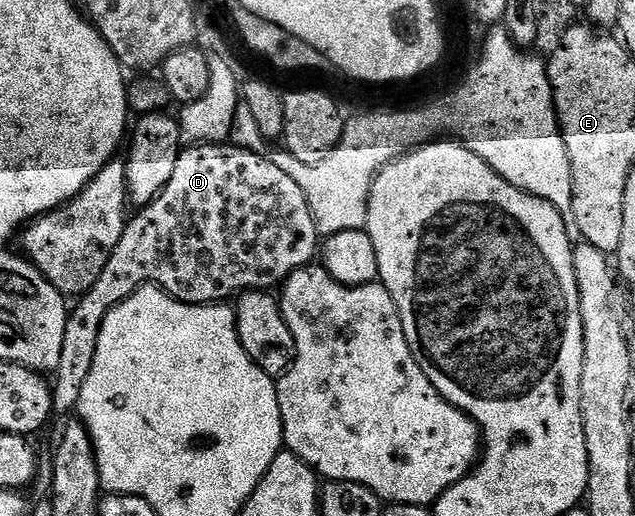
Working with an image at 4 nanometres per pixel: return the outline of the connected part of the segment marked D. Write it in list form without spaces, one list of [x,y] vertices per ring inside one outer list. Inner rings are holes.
[[[218,143],[184,146],[177,157],[177,165],[173,169],[173,177],[169,177],[169,185],[165,185],[165,189],[151,204],[135,213],[139,215],[132,214],[130,216],[127,228],[121,233],[121,241],[117,241],[117,249],[113,249],[105,269],[101,269],[101,277],[97,277],[95,284],[81,296],[76,302],[79,304],[72,311],[70,308],[69,314],[66,316],[63,324],[63,340],[61,341],[61,361],[53,373],[53,382],[51,383],[51,405],[56,412],[67,411],[63,413],[71,413],[78,408],[81,389],[85,389],[85,380],[89,377],[89,369],[93,369],[97,337],[105,317],[120,301],[128,299],[139,287],[154,285],[175,299],[181,300],[186,300],[188,296],[191,296],[198,297],[203,301],[227,301],[230,300],[230,295],[235,297],[245,291],[278,288],[283,280],[289,278],[297,269],[308,266],[314,260],[311,259],[314,255],[316,258],[317,252],[321,247],[321,236],[315,224],[313,213],[309,209],[309,201],[305,201],[305,193],[301,193],[301,185],[297,185],[297,181],[293,181],[293,177],[289,177],[289,173],[285,173],[285,169],[273,165],[273,161],[266,154],[258,155],[255,151],[246,151],[243,147],[231,146]]]

